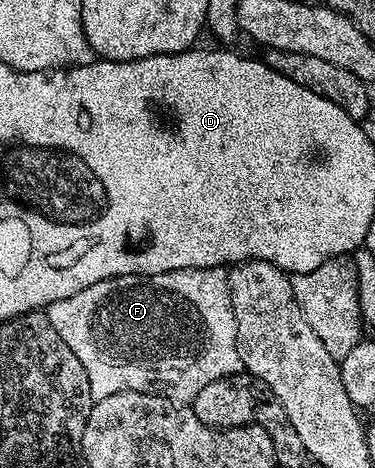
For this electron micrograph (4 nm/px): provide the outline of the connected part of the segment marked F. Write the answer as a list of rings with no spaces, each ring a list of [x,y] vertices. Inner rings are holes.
[[[225,267],[175,269],[158,275],[120,275],[99,281],[75,293],[75,297],[55,301],[47,308],[47,314],[51,325],[55,325],[55,333],[67,341],[71,353],[75,353],[83,369],[87,369],[91,397],[95,401],[111,397],[111,393],[138,391],[189,405],[203,385],[211,385],[211,381],[219,381],[219,377],[242,374],[237,322],[230,301]]]

